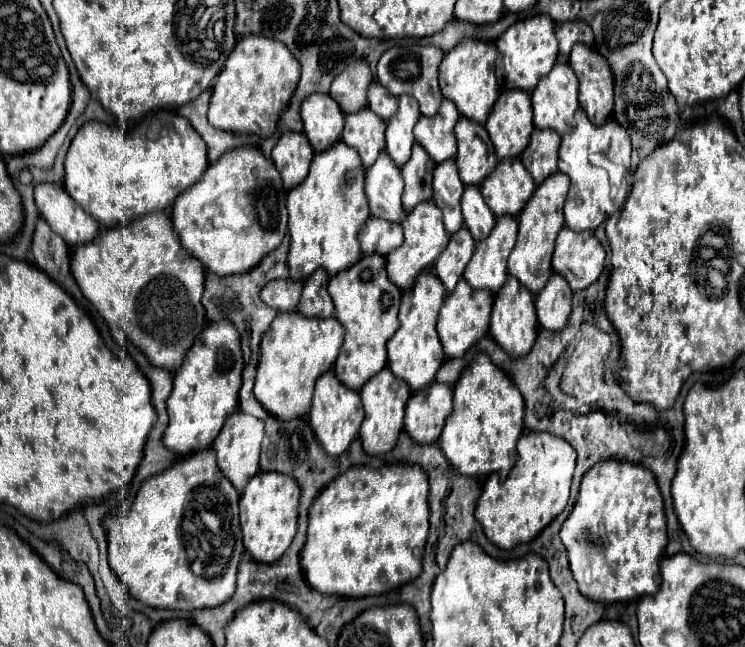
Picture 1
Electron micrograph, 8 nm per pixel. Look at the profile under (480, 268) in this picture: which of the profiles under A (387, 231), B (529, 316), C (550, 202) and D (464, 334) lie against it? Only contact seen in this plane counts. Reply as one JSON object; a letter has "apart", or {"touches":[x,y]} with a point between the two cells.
{"A":"apart","B":{"touches":[502,285]},"C":{"touches":[514,245]},"D":{"touches":[477,287]}}

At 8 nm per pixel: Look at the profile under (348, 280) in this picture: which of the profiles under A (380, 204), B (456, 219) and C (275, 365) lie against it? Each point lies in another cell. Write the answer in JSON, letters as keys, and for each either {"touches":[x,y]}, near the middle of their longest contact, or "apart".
{"A":"apart","B":"apart","C":{"touches":[343,339]}}

